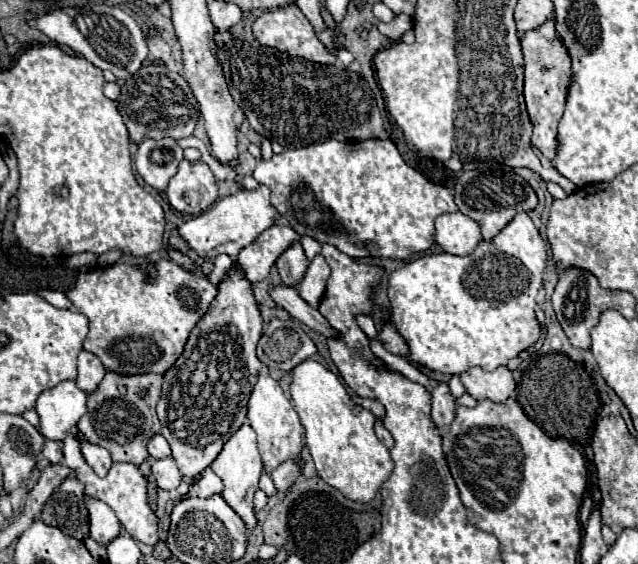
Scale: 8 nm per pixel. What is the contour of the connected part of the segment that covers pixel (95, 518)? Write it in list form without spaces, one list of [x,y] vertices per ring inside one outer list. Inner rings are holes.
[[[86,498],[86,506],[90,512],[90,538],[102,546],[108,546],[120,534],[118,518],[108,504],[102,504],[102,500]]]

